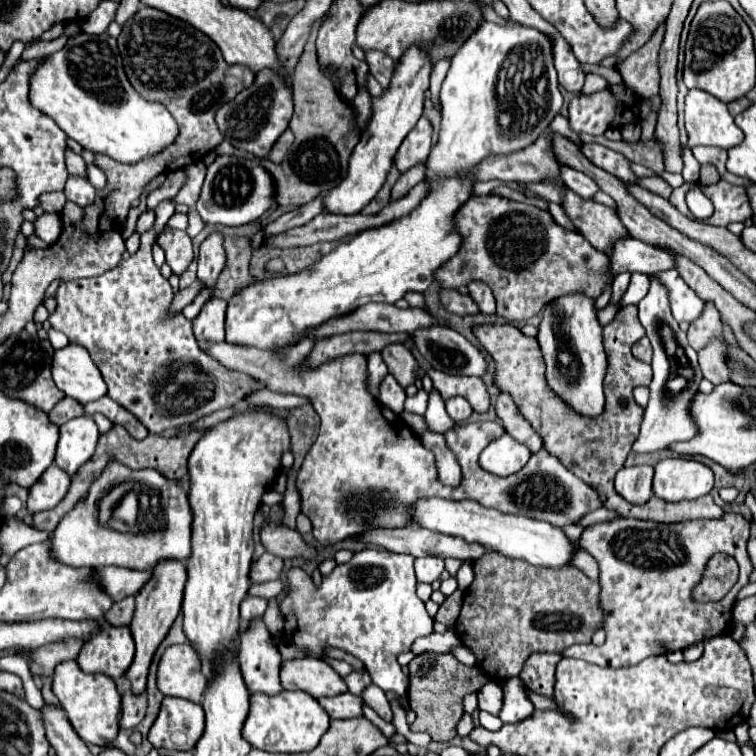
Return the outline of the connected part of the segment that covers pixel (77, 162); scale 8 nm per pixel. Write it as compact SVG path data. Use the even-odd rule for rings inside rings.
M67 148L65 160L67 160L67 170L69 170L71 174L81 174L81 176L85 176L85 160L83 160L79 154L75 154L71 148Z

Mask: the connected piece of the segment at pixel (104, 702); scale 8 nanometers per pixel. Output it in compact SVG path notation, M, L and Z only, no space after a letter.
M75 660L61 662L53 674L53 692L59 698L67 718L81 740L87 744L107 746L119 734L119 716L121 716L121 694L111 678L105 674L85 674Z

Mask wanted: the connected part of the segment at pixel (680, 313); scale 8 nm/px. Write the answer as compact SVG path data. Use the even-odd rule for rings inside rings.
M665 270L657 274L649 274L651 280L659 280L667 292L669 292L669 302L671 302L671 312L677 322L693 322L701 310L703 302L693 294L693 290L685 284L685 280L679 276L677 270Z

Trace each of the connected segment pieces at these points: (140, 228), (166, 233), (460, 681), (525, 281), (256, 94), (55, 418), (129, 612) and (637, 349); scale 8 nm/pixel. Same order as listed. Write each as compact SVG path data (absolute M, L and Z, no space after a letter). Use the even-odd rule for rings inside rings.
M153 210L141 212L141 216L139 216L139 220L137 220L137 232L139 232L139 234L147 232L147 230L153 226L153 220L155 220L155 212L153 212Z
M163 230L157 240L167 256L167 264L175 274L181 274L193 260L191 238L183 230Z
M425 652L409 662L409 690L407 702L417 714L415 722L409 726L411 732L427 732L435 742L451 742L457 736L457 722L463 716L463 696L469 692L479 692L479 688L489 678L477 666L467 668L451 654Z
M495 194L487 196L471 196L453 216L455 230L461 232L461 248L455 258L449 258L443 266L439 266L433 274L433 280L441 288L461 288L469 282L485 282L493 290L497 300L497 316L509 322L525 322L539 314L547 302L559 298L569 292L587 292L591 298L597 298L605 284L607 276L607 256L599 252L595 246L589 246L585 238L577 230L563 228L555 222L549 210L541 210L533 204L521 204L509 198L501 198Z
M261 70L255 82L241 90L233 100L225 102L215 114L215 122L223 138L239 150L245 150L257 158L267 158L273 142L287 130L293 116L293 92L285 86L283 78L277 78L273 70Z
M63 398L63 400L49 412L49 420L51 420L53 424L61 426L61 424L69 422L71 418L77 418L77 416L83 416L83 414L85 414L85 410L83 410L83 406L81 406L77 400L73 400L73 398Z
M129 596L123 602L111 606L111 610L105 612L105 620L109 624L115 624L115 626L129 626L129 622L133 618L133 608L135 608L133 596Z
M643 336L643 338L633 346L633 356L639 358L639 360L643 360L643 362L649 362L649 358L653 356L653 348L649 346L649 338Z

